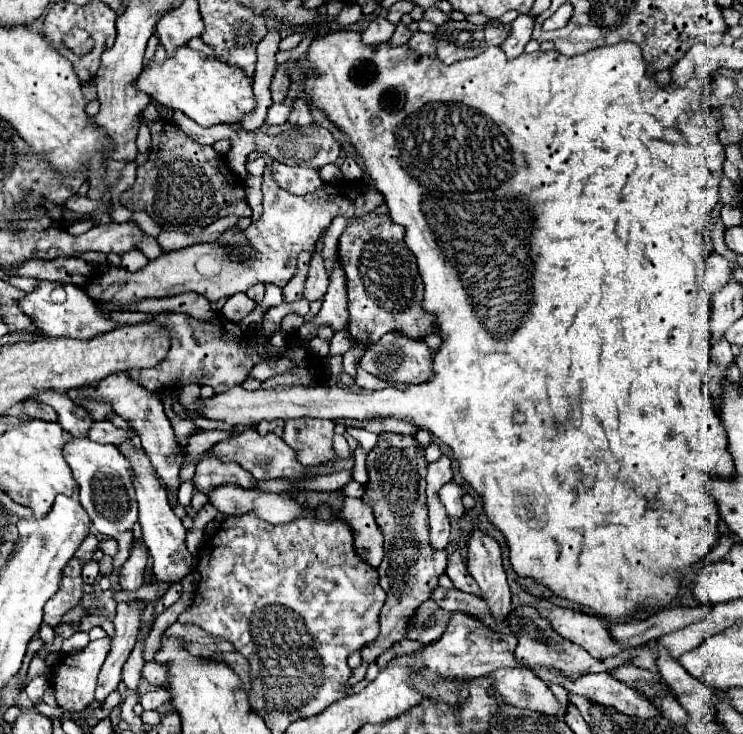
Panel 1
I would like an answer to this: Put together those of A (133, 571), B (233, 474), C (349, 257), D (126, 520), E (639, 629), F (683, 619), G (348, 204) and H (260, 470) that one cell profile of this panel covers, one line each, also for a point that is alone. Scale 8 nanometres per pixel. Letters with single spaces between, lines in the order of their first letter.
A
B
C
D
E F
G
H

